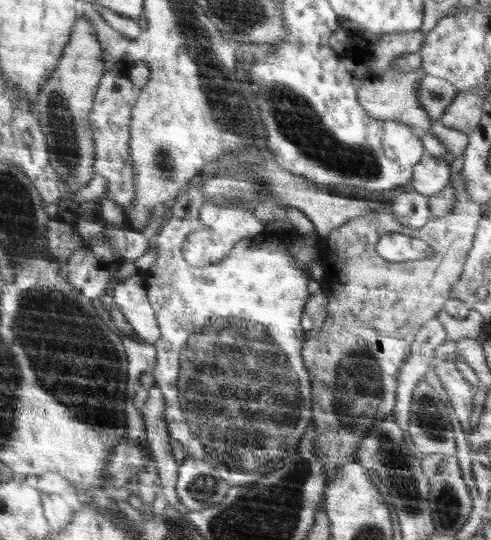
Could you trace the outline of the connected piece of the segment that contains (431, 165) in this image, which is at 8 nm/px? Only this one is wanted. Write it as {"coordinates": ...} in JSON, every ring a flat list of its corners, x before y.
{"coordinates":[[430,153,425,154,415,166,415,176,412,177,413,190,420,196,428,196,440,192,450,182,450,162]]}

